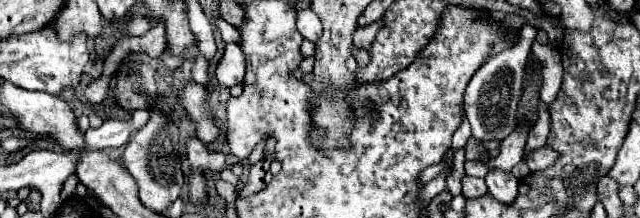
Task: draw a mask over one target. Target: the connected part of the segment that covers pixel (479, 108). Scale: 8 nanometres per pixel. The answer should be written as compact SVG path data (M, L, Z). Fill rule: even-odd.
M525 23L521 27L519 43L507 51L497 53L491 59L487 59L487 63L471 77L467 91L465 91L465 115L471 123L473 137L503 141L509 133L515 131L517 109L519 109L519 101L523 95L525 65L527 65L527 55L531 51L533 39L535 39L535 27Z

